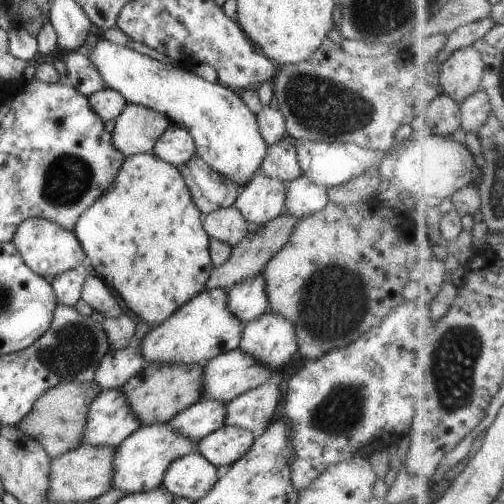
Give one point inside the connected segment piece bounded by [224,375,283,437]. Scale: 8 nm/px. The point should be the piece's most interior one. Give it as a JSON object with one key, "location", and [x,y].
{"location":[254,410]}

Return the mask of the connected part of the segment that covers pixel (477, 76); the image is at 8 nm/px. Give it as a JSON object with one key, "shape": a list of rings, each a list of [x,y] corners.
{"shape":[[[475,45],[455,52],[443,63],[440,75],[443,92],[463,105],[473,94],[483,90],[488,69],[484,54],[476,50]]]}

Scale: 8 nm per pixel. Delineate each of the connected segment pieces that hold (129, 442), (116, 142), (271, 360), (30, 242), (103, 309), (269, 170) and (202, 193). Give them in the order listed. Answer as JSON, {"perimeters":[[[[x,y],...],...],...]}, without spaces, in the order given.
{"perimeters":[[[[167,423],[141,426],[116,447],[112,462],[112,488],[128,495],[158,488],[163,484],[170,462],[194,452],[196,448],[197,443],[192,442],[192,438],[176,434],[176,430],[172,430]]],[[[127,103],[115,120],[113,145],[125,157],[152,153],[157,138],[171,124],[164,115],[134,103]]],[[[266,311],[245,324],[238,346],[270,370],[280,370],[298,351],[298,338],[292,322]]],[[[30,217],[20,223],[14,238],[11,240],[18,252],[22,254],[26,266],[40,276],[56,276],[82,266],[86,254],[75,232],[58,226],[45,218]]],[[[88,274],[81,290],[81,298],[92,310],[100,312],[105,318],[118,318],[123,313],[120,302],[106,286],[103,279]]],[[[290,136],[267,148],[266,156],[262,160],[261,170],[266,176],[278,178],[289,183],[303,174],[297,159],[296,142]]],[[[194,154],[179,169],[192,193],[194,202],[204,216],[218,208],[232,206],[243,187],[238,182],[226,180],[197,154]]]]}

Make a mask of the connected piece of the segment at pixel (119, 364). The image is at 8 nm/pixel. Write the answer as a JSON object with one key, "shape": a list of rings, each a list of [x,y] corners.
{"shape":[[[140,344],[126,346],[118,350],[109,349],[98,362],[95,380],[102,390],[121,388],[130,378],[142,372],[148,362],[140,354]]]}

